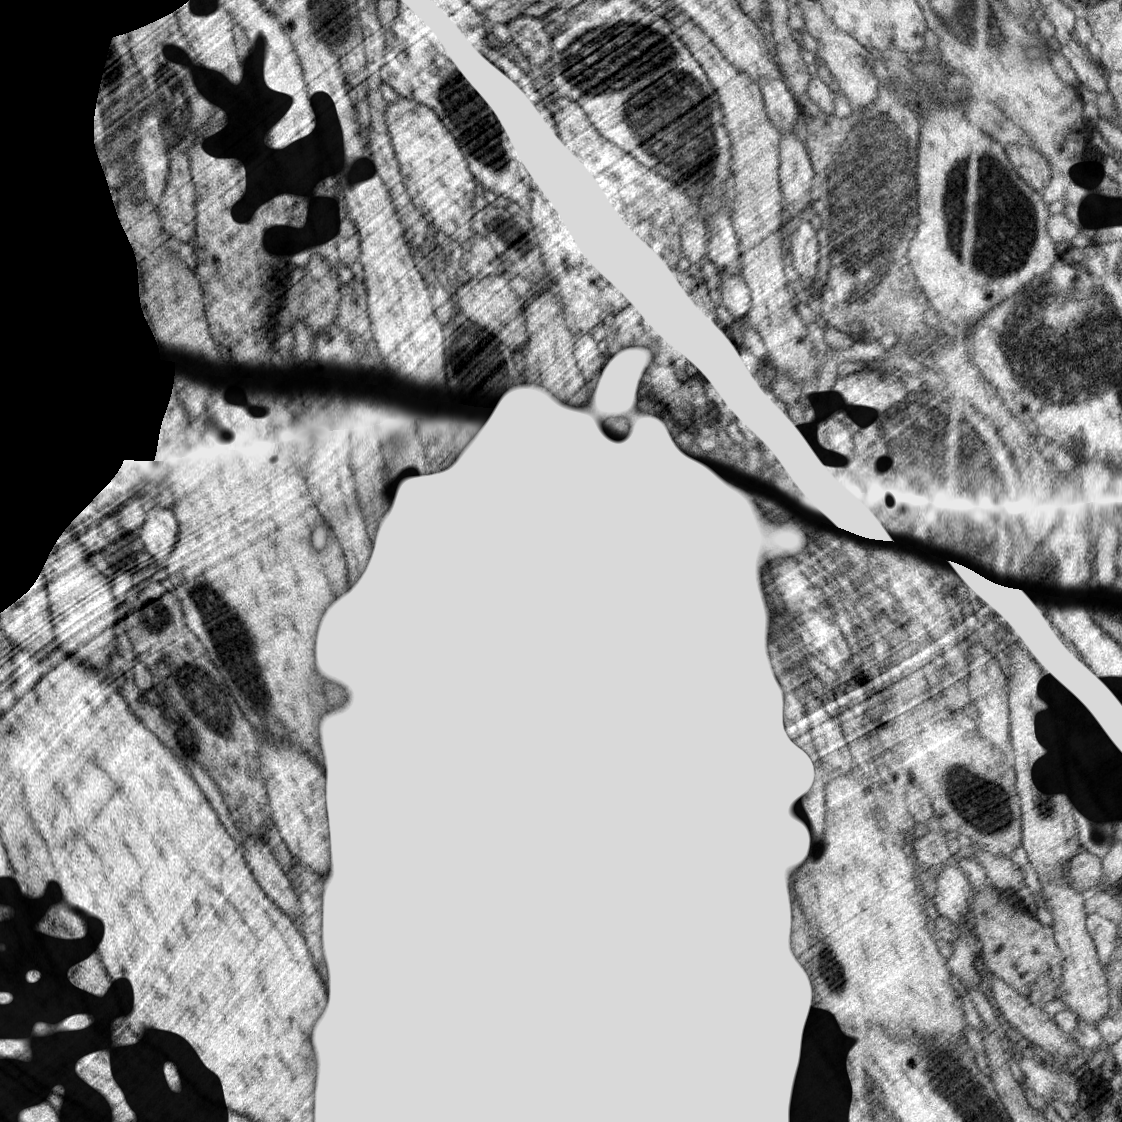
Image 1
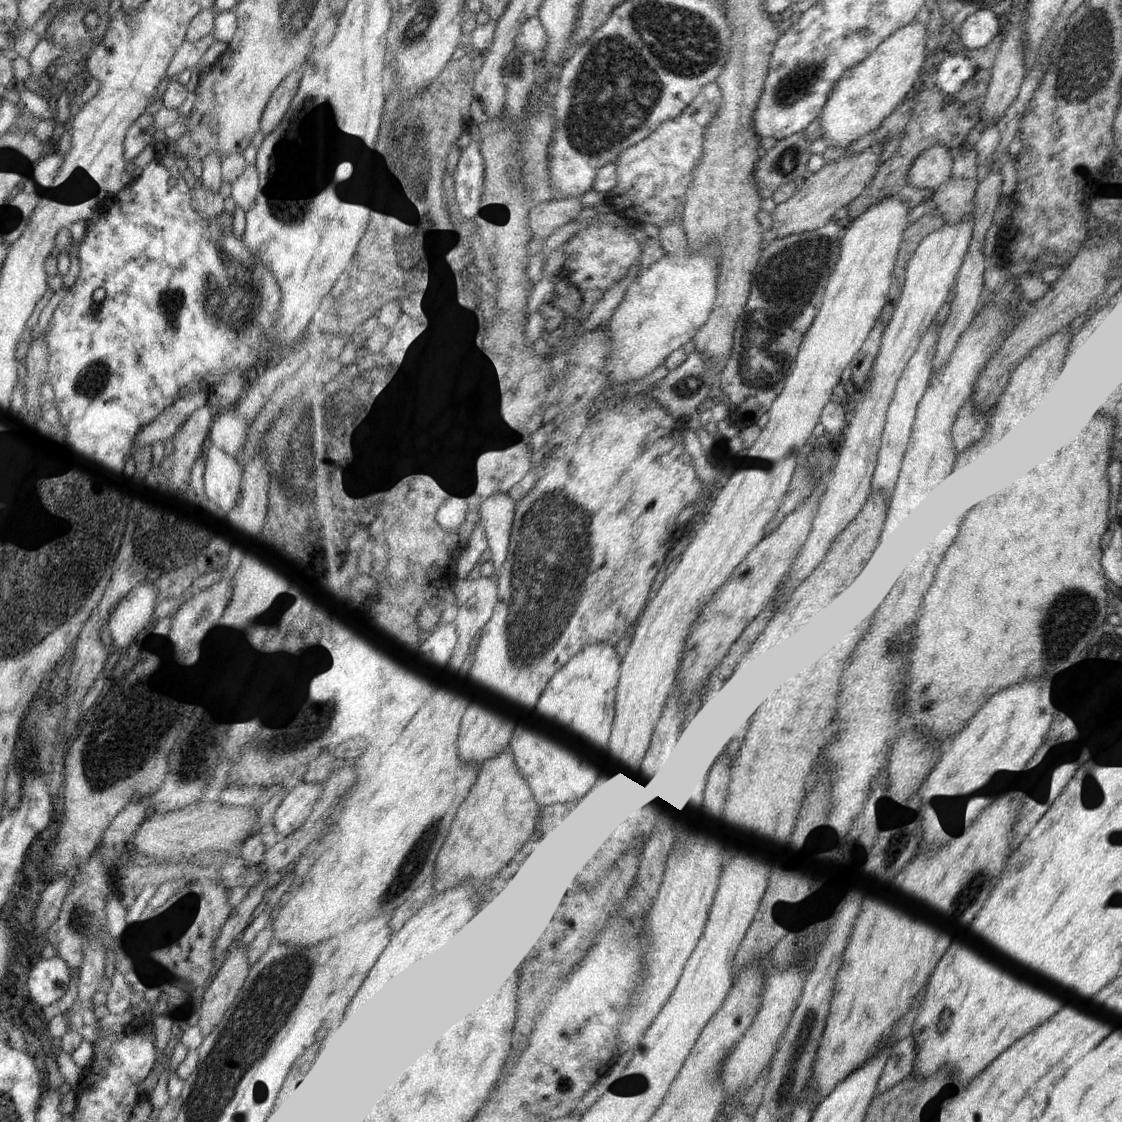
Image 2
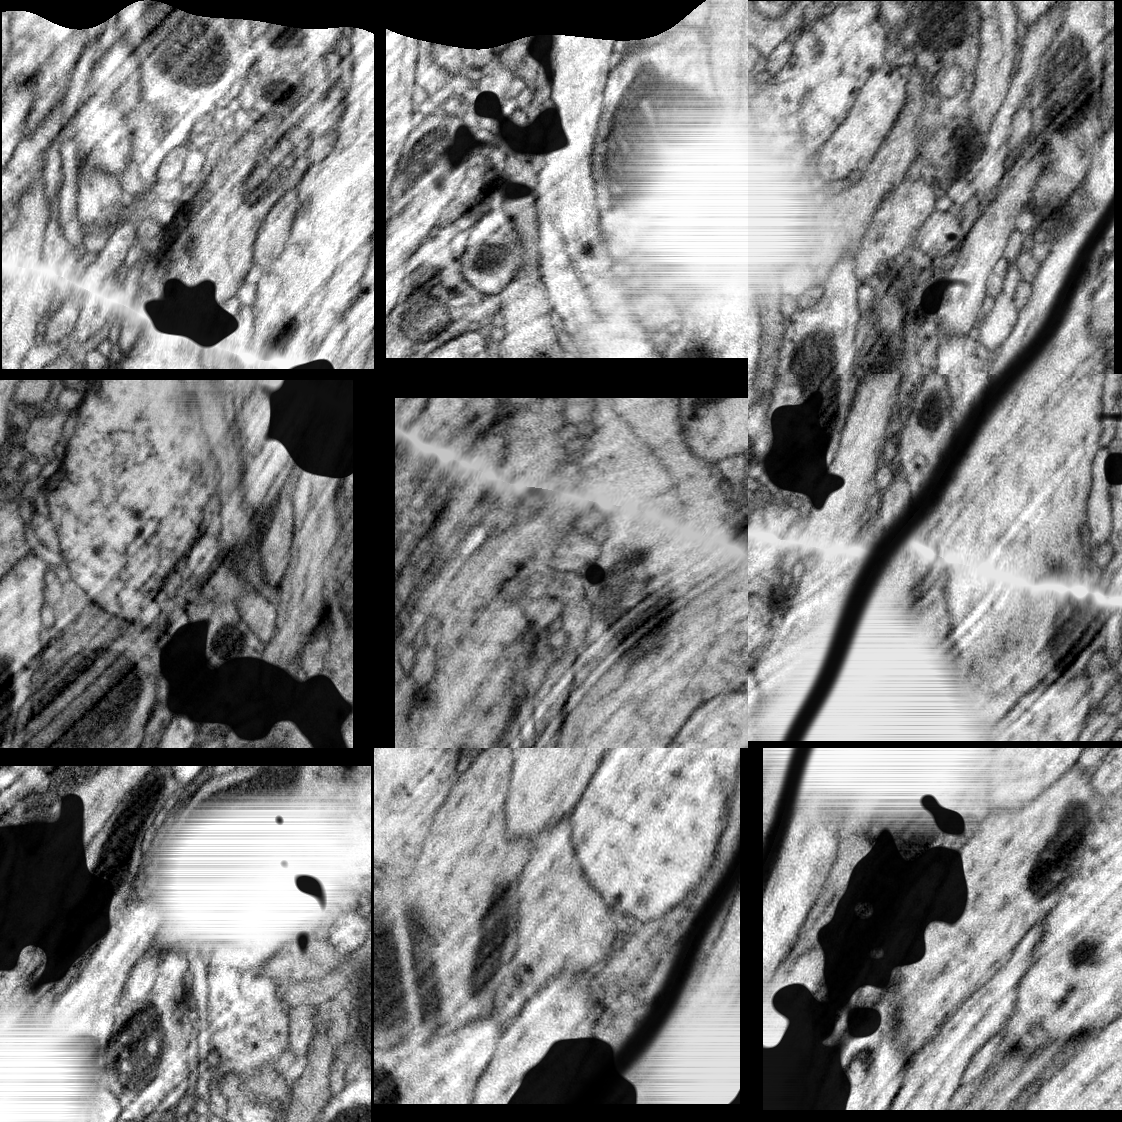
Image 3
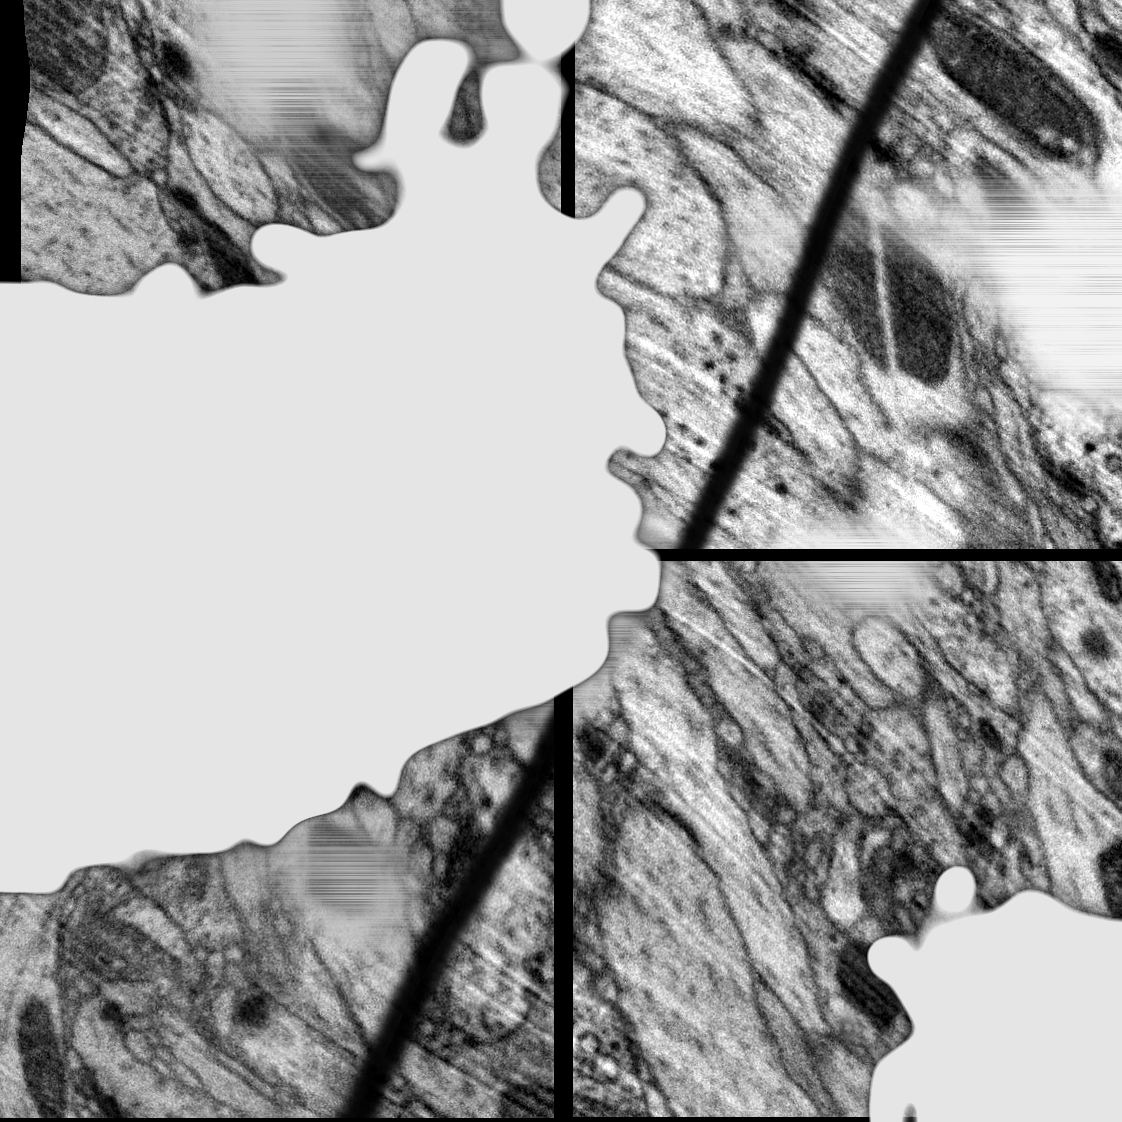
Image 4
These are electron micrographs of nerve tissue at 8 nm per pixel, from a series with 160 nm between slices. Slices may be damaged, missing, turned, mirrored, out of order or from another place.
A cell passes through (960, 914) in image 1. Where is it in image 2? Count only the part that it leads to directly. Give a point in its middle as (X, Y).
(290, 816)

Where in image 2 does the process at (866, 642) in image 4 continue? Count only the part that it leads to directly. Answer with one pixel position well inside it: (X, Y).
(868, 96)

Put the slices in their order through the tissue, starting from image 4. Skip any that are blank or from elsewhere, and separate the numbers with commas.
4, 3, 2, 1

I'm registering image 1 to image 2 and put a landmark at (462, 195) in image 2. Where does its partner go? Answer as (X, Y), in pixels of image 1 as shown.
(808, 246)

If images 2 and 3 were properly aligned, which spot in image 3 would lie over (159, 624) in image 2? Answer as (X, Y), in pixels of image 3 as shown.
(205, 777)

